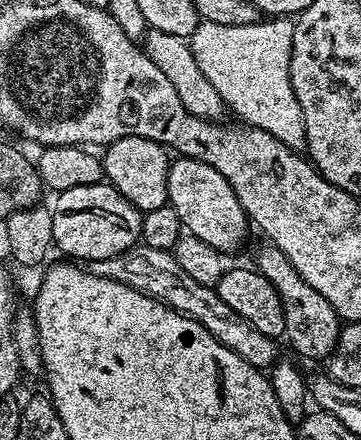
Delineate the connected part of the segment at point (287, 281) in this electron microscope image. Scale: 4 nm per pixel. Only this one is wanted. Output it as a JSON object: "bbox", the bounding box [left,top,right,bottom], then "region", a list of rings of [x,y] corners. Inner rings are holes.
{"bbox":[255,242,343,361],"region":[[[268,242],[262,243],[262,245],[257,252],[255,267],[258,272],[263,273],[267,282],[271,282],[271,286],[275,286],[275,290],[283,302],[284,339],[289,340],[290,346],[299,355],[324,361],[332,356],[333,351],[337,348],[337,340],[341,337],[343,327],[341,317],[337,315],[331,302],[327,302],[327,298],[323,298],[323,294],[319,294],[319,290],[315,290],[315,286],[311,286],[311,282],[307,282],[301,277],[299,270],[295,270],[295,266],[291,266],[291,262],[287,258],[287,254],[283,254],[283,250],[279,250],[274,244]]]}

